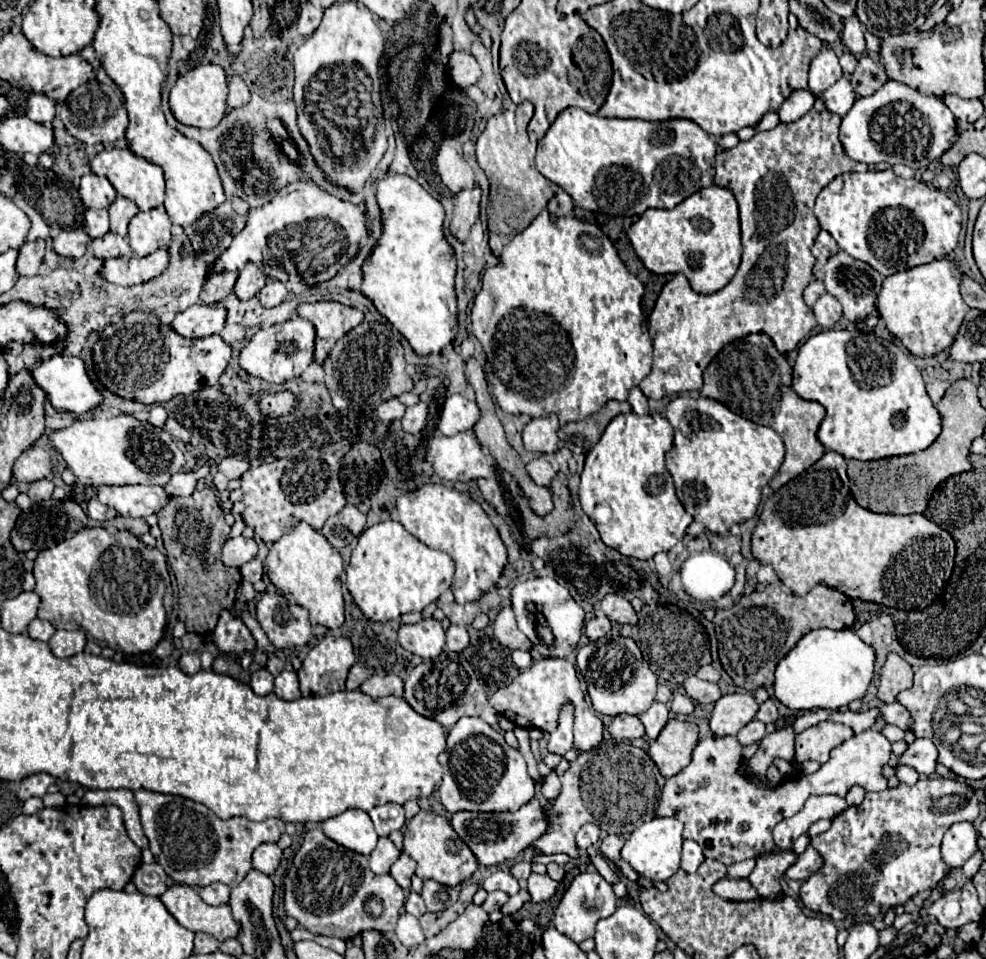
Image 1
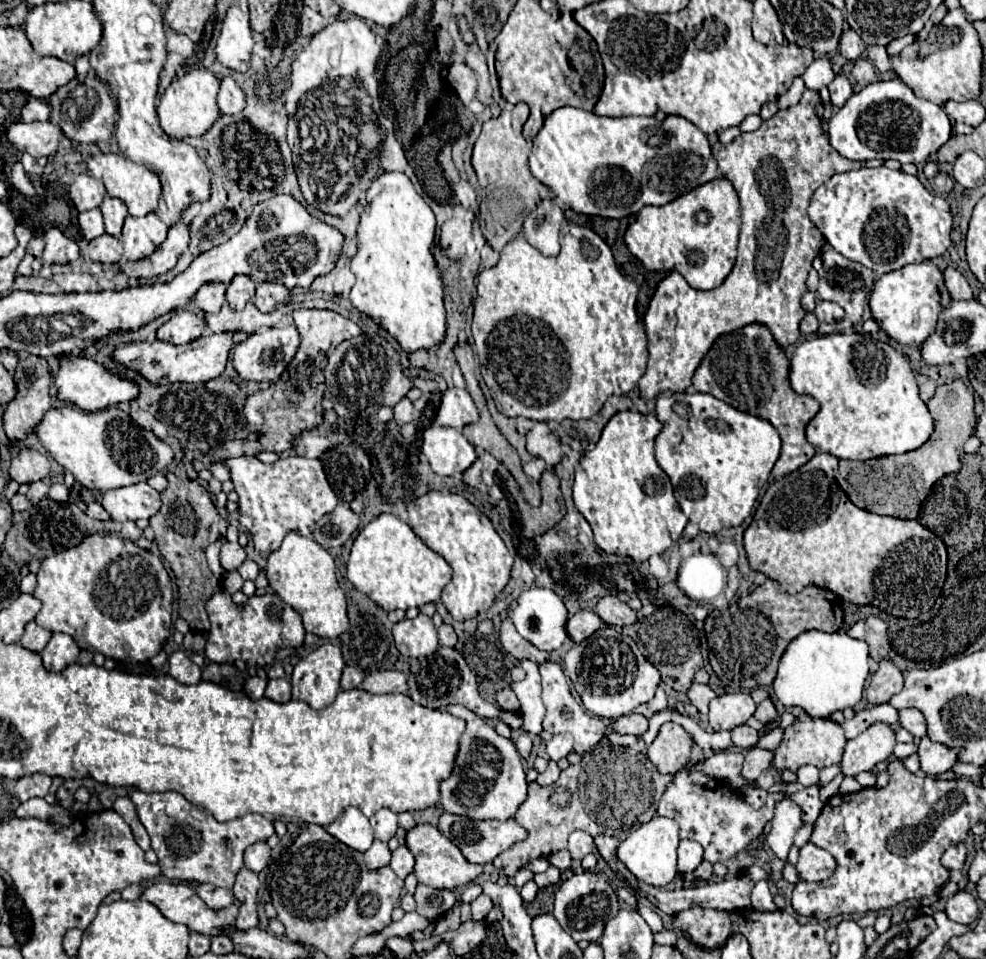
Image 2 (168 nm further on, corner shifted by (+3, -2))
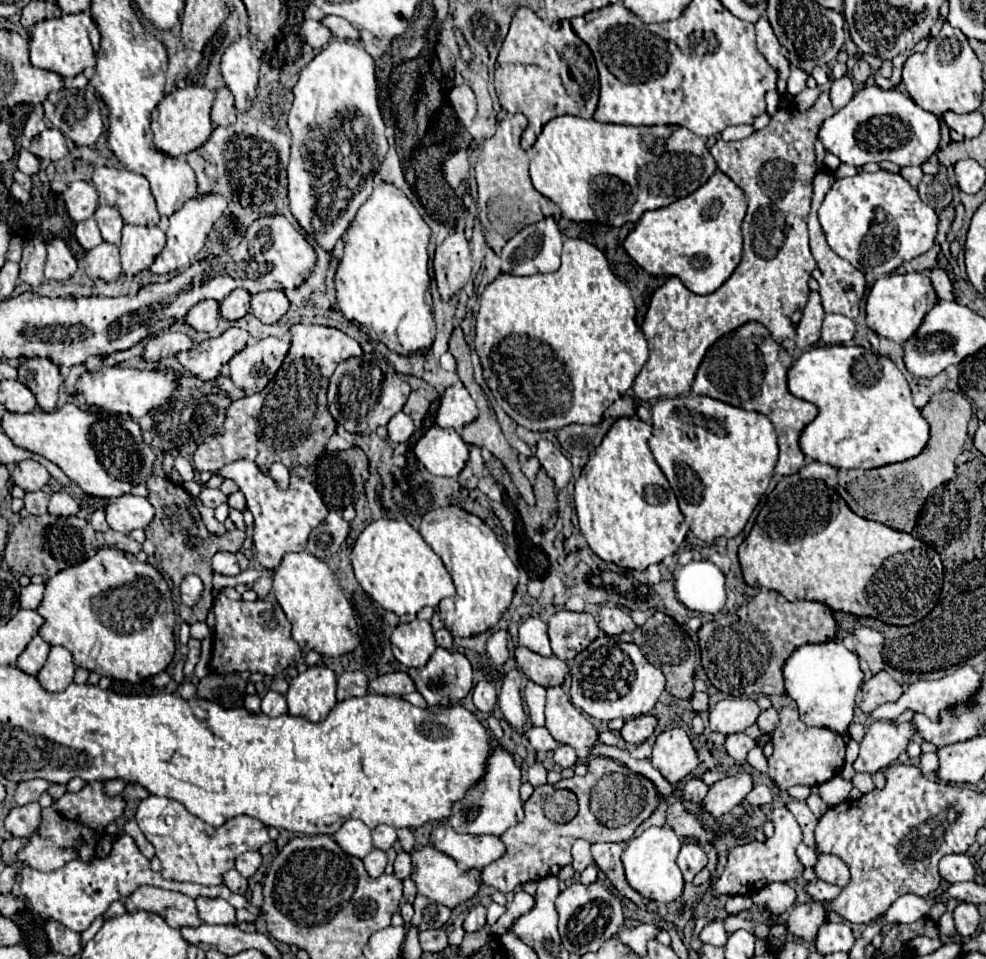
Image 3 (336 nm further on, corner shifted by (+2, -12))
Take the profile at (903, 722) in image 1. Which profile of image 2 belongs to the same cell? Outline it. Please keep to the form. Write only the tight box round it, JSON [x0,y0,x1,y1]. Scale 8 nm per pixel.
[899,709,925,737]

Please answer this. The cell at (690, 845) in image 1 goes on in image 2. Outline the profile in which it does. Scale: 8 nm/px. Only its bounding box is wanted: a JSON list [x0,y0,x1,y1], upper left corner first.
[679,839,703,873]

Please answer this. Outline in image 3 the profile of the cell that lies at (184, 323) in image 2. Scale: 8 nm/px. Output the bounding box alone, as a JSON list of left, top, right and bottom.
[144,333,192,361]

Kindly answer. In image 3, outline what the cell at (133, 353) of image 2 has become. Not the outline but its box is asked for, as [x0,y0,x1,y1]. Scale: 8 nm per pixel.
[178,327,250,381]

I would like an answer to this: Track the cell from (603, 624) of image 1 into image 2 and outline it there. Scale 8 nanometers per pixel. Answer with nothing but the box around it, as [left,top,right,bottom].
[567,611,603,643]

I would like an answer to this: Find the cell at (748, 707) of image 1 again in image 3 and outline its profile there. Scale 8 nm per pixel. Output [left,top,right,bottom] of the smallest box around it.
[710,699,760,735]

